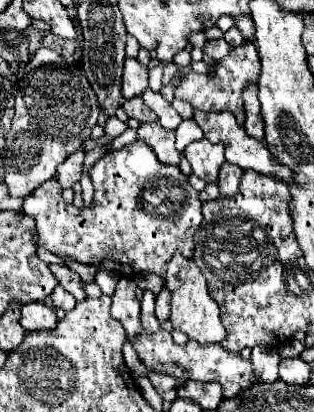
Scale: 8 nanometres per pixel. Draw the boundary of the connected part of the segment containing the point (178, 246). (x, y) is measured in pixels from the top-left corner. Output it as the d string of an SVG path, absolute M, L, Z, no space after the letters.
M136 141L118 151L108 153L90 169L90 179L94 183L94 201L84 207L78 217L70 215L66 203L62 199L62 187L56 179L42 183L34 195L24 201L24 213L36 219L38 247L48 249L54 255L76 259L86 265L94 265L98 269L114 271L122 277L134 277L142 271L152 271L158 277L164 277L166 263L172 259L176 251L184 253L184 257L192 257L194 253L194 233L202 223L202 201L198 191L190 185L188 177L178 169L178 165L160 165L156 155L144 141Z

